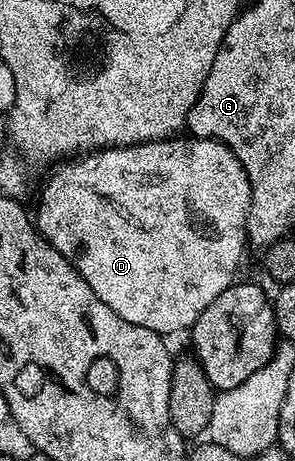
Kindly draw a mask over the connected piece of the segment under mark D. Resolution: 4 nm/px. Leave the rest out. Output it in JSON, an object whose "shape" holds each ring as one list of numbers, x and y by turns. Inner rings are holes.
{"shape":[[172,137,170,139,155,139,152,143,134,143,131,147,105,147,90,153,80,154,66,161,60,162,54,168,55,172,47,179,43,187,43,196,39,199,39,219,37,215,37,230,48,243,52,243,61,254,85,277,89,289,113,309,125,321,133,325,141,325,145,329,153,329,164,337,170,337,174,331,186,332,195,326,197,317,225,293,231,284,236,282,239,262,243,259,243,246,248,246,247,214,251,204,251,186,247,180,245,169,241,161,231,150,215,139,197,139,186,137]]}

